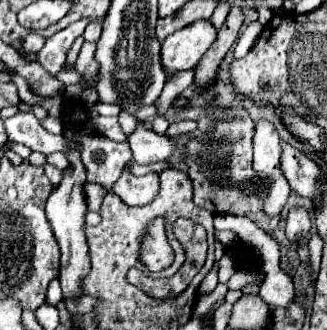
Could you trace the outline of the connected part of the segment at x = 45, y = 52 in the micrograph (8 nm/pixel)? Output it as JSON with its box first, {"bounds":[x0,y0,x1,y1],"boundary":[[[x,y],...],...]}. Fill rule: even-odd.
{"bounds":[37,18,91,74],"boundary":[[[91,18],[79,20],[79,22],[71,24],[71,26],[67,26],[65,30],[53,34],[51,38],[47,38],[47,40],[45,40],[45,46],[43,46],[43,48],[39,50],[39,54],[37,54],[37,62],[39,62],[45,70],[49,70],[51,74],[61,72],[61,70],[63,70],[63,64],[65,64],[65,56],[67,56],[71,44],[75,42],[77,36],[83,34],[83,30],[85,30],[85,26],[87,26],[89,22],[91,22]]]}

